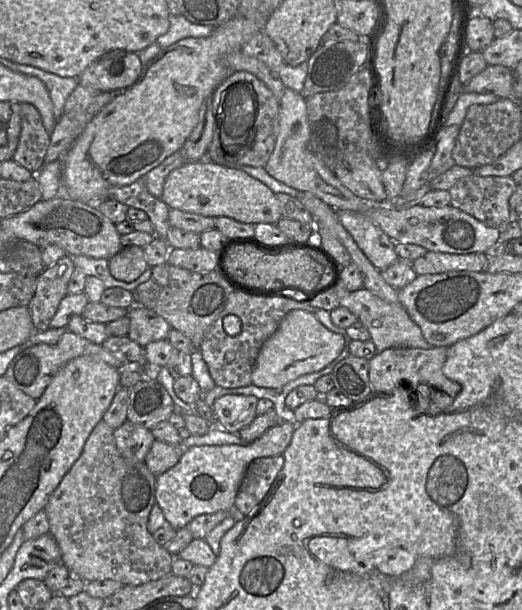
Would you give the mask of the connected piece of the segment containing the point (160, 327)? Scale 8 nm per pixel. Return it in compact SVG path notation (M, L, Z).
M141 305L129 308L127 317L130 320L127 337L142 347L154 341L166 340L171 329L164 318Z

